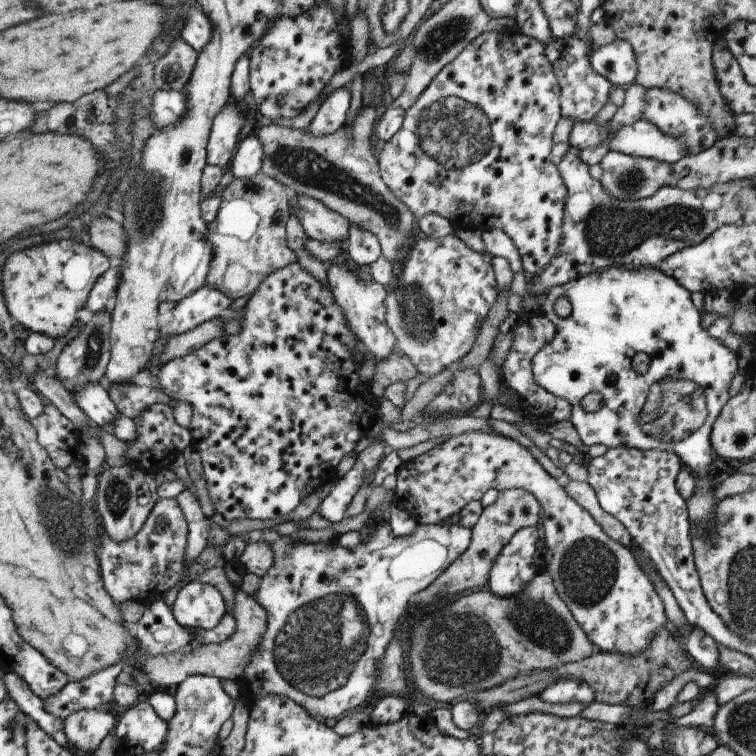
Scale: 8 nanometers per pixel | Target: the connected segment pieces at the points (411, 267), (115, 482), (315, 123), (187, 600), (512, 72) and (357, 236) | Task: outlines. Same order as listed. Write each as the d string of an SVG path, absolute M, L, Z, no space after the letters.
M449 234L428 238L413 235L408 258L396 267L396 277L386 289L385 323L395 338L395 347L410 359L417 372L425 378L452 368L473 347L485 316L495 303L497 292L492 272L492 256L470 250L461 239Z
M127 463L99 470L93 508L101 517L101 530L111 541L117 543L130 540L143 527L151 508L159 500L153 475L142 469L131 468Z
M349 84L337 88L323 100L315 117L307 126L312 136L329 135L345 126L345 115L351 100L348 86Z
M200 581L179 588L170 612L177 624L187 629L213 629L225 615L221 594Z
M511 28L494 29L479 34L452 59L452 62L443 66L435 74L435 77L415 100L415 103L404 110L402 126L393 134L392 138L380 144L380 150L375 156L379 175L387 189L413 214L415 220L425 214L436 213L445 218L453 230L476 229L483 232L490 229L500 229L504 231L519 254L522 270L536 275L553 258L559 247L559 242L562 240L563 208L567 190L564 188L556 166L549 159L552 135L560 118L559 92L551 64L544 54L544 46L537 40Z
M349 223L348 240L345 244L346 260L353 266L363 266L367 268L379 256L380 245L377 238L371 232L360 230L357 226Z

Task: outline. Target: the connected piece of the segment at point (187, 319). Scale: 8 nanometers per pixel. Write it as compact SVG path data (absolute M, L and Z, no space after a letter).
M203 285L181 301L170 305L172 320L158 332L161 337L165 334L173 336L188 332L203 322L229 312L231 303L230 296L227 298L219 290Z

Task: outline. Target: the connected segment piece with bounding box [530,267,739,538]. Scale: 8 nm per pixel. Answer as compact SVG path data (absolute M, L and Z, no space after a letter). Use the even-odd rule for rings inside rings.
M607 267L603 270L591 272L591 274L585 274L568 281L559 287L551 288L540 296L539 306L541 313L555 326L556 332L554 338L546 345L543 346L534 356L530 363L530 370L532 373L532 380L547 393L556 395L557 397L563 398L572 409L570 418L568 421L575 428L579 440L585 446L591 446L592 444L603 444L606 448L615 448L615 446L627 446L631 448L637 448L637 450L663 450L669 451L673 454L677 454L682 463L682 467L691 469L691 472L695 474L695 488L690 494L690 497L686 499L687 516L690 524L695 526L703 526L703 538L709 538L713 532L715 532L715 524L713 524L713 514L715 514L716 500L713 500L713 482L709 474L709 464L713 457L712 448L709 444L709 432L711 430L711 424L723 405L729 400L727 390L733 376L739 373L737 364L737 355L733 354L731 350L727 350L723 344L719 344L715 338L711 338L710 334L707 334L706 329L701 328L701 315L693 302L691 302L690 292L685 290L675 278L663 274L659 269L655 270L652 268L644 269L633 269L628 267ZM563 297L569 301L571 310L569 310L569 316L566 318L559 318L553 311L553 305L557 298ZM635 352L645 352L650 358L647 371L639 375L631 368L631 356ZM591 392L597 392L601 394L601 406L595 410L595 412L585 412L581 408L582 398Z

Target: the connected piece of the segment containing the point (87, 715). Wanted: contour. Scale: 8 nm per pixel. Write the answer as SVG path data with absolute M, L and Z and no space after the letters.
M80 709L65 719L62 734L72 746L72 752L93 754L99 743L111 734L116 722L116 712Z

